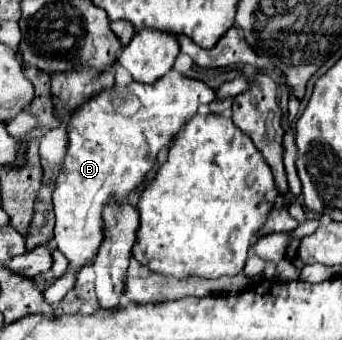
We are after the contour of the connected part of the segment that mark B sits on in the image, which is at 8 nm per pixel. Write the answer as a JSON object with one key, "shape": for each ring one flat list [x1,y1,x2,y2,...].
{"shape":[[170,69,150,85,132,81,120,89,104,89,72,113,66,123,70,139,66,165,52,195,56,213,54,239,68,259,68,269,44,291,46,303,54,305,62,301,66,293,74,289,78,271,90,265,98,255,104,241,102,211,108,205,108,199,118,203,126,201,128,193,136,189,154,167,158,153,164,147,170,147,188,119,214,97,216,91,204,81,184,77,180,71]]}

